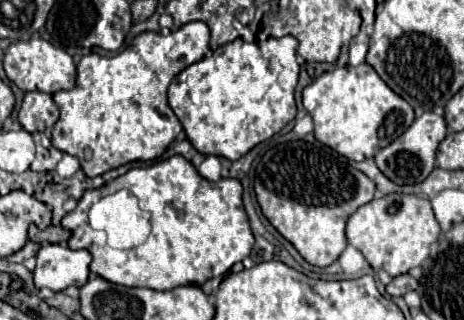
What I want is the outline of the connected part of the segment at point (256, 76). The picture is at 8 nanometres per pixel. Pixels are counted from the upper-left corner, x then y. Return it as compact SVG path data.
M294 36L269 38L265 41L242 42L242 38L232 40L210 58L194 62L182 70L168 88L168 104L184 126L184 132L192 146L202 154L214 154L228 160L242 158L256 144L268 140L280 132L290 120L296 117L295 88L299 79L300 65L297 62L298 41Z

